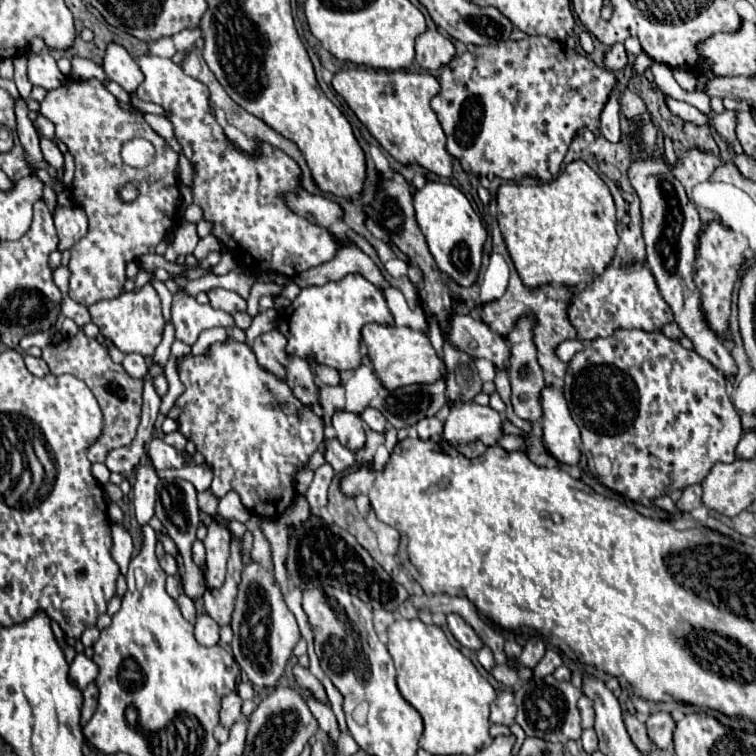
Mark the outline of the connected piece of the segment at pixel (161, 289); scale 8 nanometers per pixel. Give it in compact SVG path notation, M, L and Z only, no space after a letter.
M152 279L151 284L158 292L160 299L162 301L162 314L166 323L171 322L171 302L172 302L172 293L167 289L164 283L158 281L157 279Z

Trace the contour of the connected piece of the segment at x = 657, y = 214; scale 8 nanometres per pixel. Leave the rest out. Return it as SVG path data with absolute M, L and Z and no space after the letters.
M648 157L646 161L632 161L628 167L628 179L636 195L640 197L642 213L642 235L646 243L646 265L652 269L658 289L666 303L674 311L674 321L680 325L682 333L692 339L694 351L708 359L724 377L736 377L738 367L728 351L728 347L708 329L702 311L700 311L700 293L692 281L692 263L696 237L702 229L702 221L696 205L686 195L682 183L672 175L664 161Z

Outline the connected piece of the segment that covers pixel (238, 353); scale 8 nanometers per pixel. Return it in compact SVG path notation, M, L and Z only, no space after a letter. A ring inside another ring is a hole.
M226 341L216 343L204 355L186 355L176 365L178 377L184 385L184 393L176 399L176 407L182 409L178 417L178 431L194 441L198 453L204 455L206 465L214 473L214 481L210 485L210 493L216 499L222 499L226 493L234 491L240 495L242 505L260 517L278 517L282 515L294 501L294 475L308 461L312 453L324 441L324 423L322 419L308 409L308 405L300 405L296 401L292 389L284 385L276 375L260 369L256 365L256 355L252 353L248 343ZM272 389L284 391L286 401L278 401Z

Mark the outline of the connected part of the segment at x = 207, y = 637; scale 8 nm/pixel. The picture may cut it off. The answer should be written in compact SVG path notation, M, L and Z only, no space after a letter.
M202 613L202 615L196 617L194 635L196 635L196 641L200 645L212 647L212 645L216 645L220 641L220 627L216 625L216 621L212 621L212 617Z

